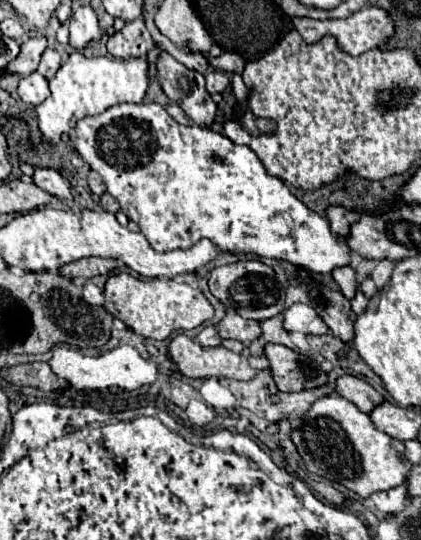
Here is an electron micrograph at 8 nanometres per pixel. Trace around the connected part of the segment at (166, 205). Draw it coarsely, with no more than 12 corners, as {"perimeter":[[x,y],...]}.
{"perimeter":[[157,102],[77,122],[153,250],[317,274],[349,246],[249,146]]}

